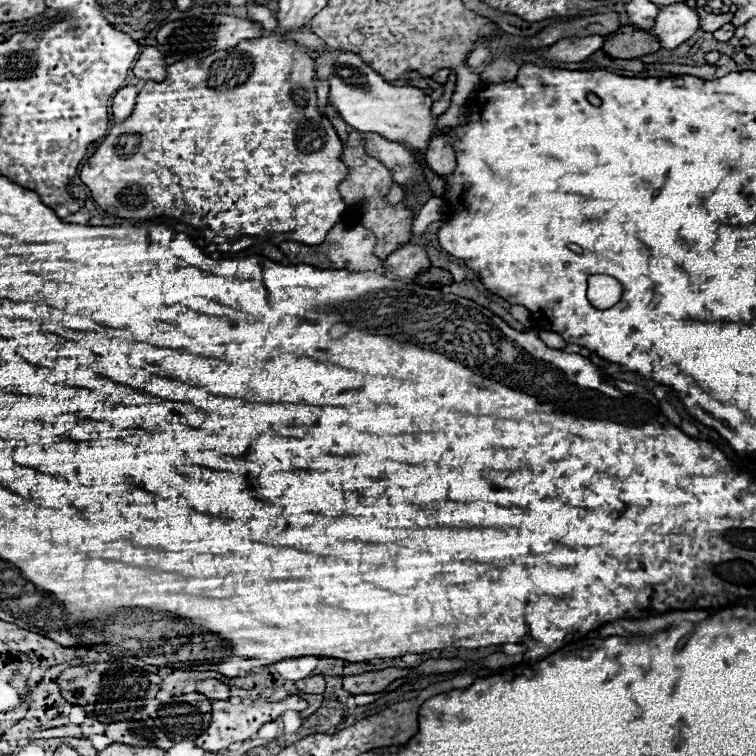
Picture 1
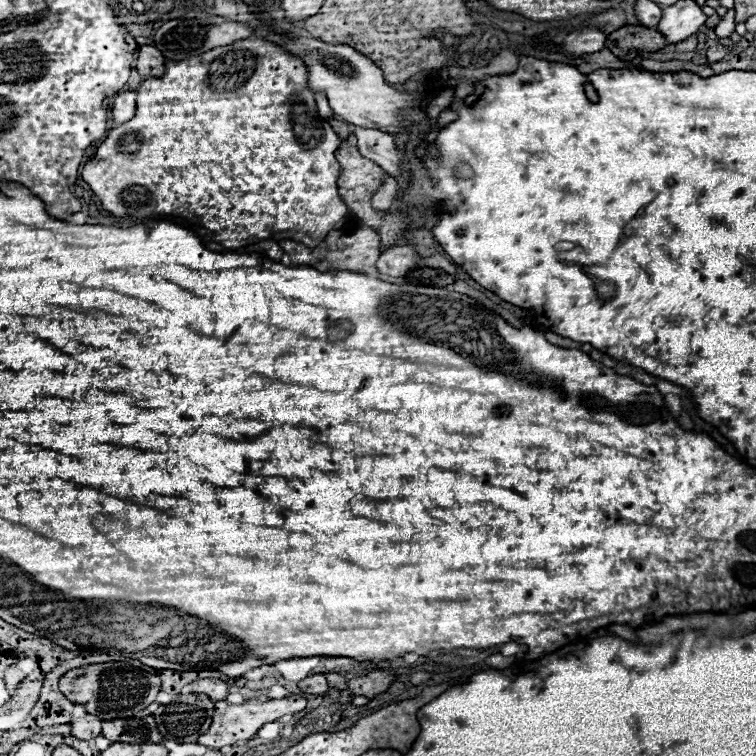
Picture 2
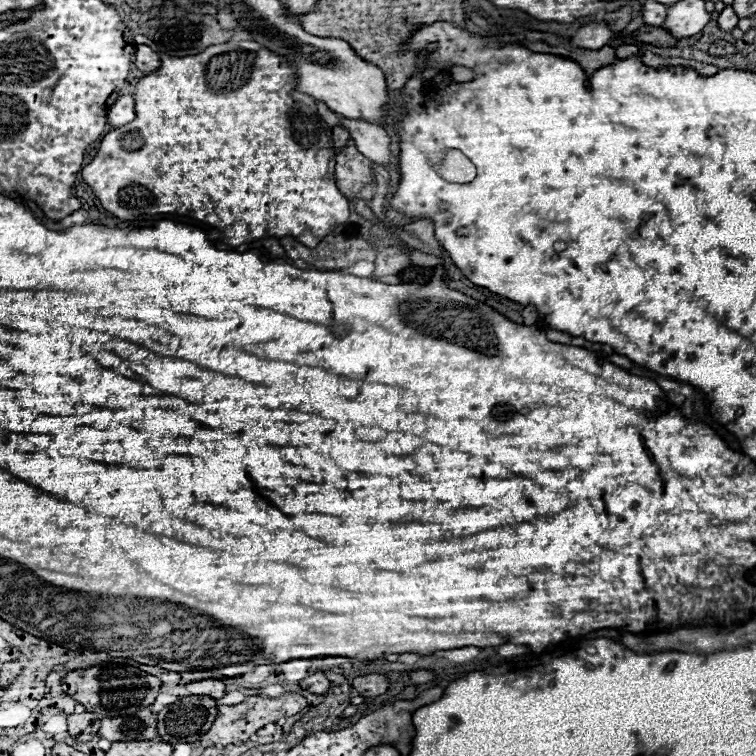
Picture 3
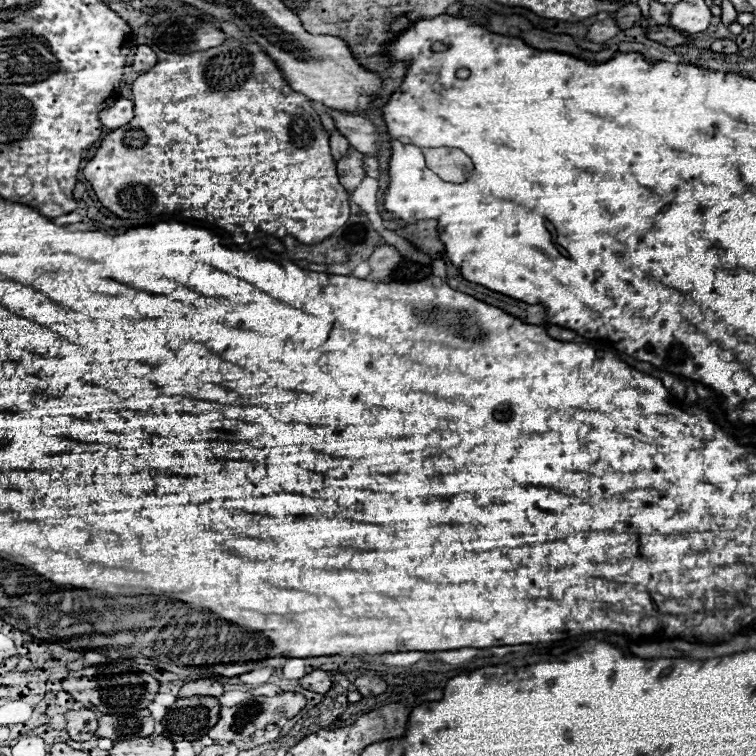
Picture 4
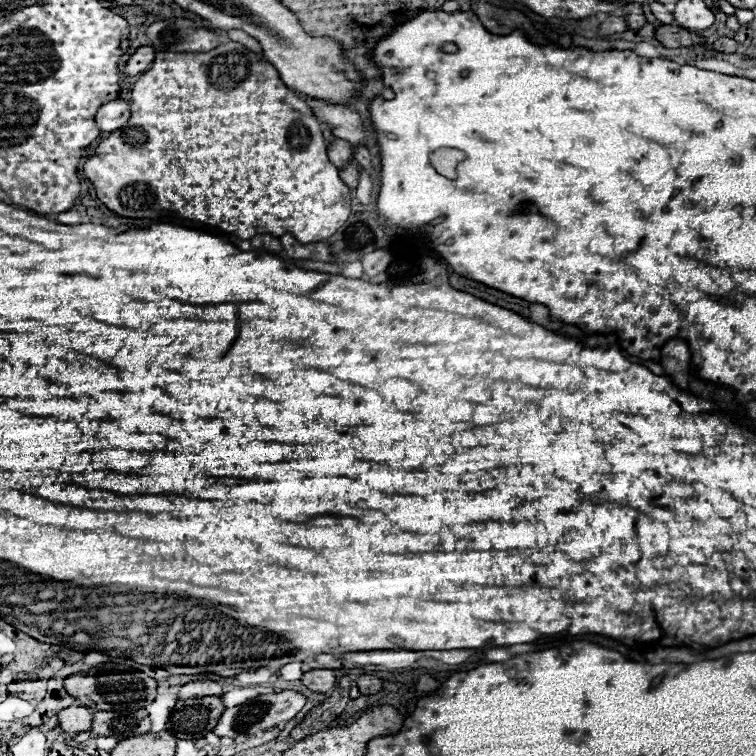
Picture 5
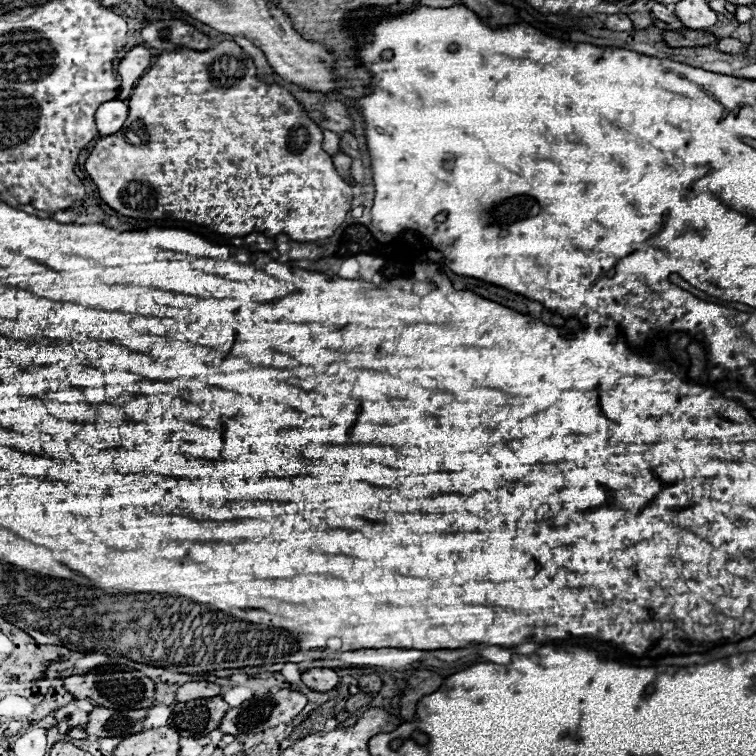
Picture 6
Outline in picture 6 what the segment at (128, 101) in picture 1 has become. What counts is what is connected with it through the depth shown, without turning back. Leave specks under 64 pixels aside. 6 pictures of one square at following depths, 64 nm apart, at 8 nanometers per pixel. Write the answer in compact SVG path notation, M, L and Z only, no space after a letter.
M110 100L104 102L98 110L96 110L96 124L98 124L98 132L102 136L114 134L116 130L120 130L126 122L128 116L128 104L124 100Z

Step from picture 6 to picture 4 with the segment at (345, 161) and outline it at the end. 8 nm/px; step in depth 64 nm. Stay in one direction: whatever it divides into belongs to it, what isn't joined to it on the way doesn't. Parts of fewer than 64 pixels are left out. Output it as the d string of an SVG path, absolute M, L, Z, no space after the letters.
M334 130L332 136L330 136L330 148L332 148L334 160L340 160L340 156L346 154L346 150L350 148L350 144L348 144L348 140L338 130Z

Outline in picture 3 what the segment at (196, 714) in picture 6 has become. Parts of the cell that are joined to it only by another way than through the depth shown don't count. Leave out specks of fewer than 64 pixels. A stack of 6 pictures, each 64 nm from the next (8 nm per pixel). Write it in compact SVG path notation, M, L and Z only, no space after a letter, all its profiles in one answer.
M184 696L158 714L160 738L170 744L196 742L216 718L216 700L210 696Z

